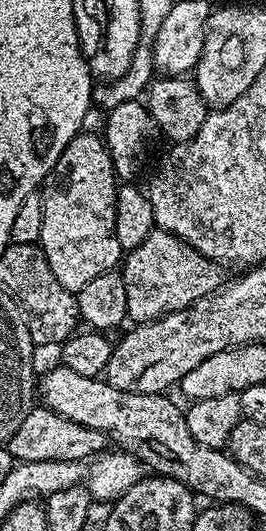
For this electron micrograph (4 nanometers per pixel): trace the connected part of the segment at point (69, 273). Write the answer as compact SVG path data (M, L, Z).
M80 131L64 147L60 159L52 167L46 180L40 186L40 196L44 207L44 227L40 227L40 239L48 259L48 267L52 267L52 275L60 279L65 289L80 290L84 283L96 279L96 275L117 270L124 257L120 247L120 239L116 239L116 199L120 181L115 176L113 161L106 147L105 140L98 133Z

